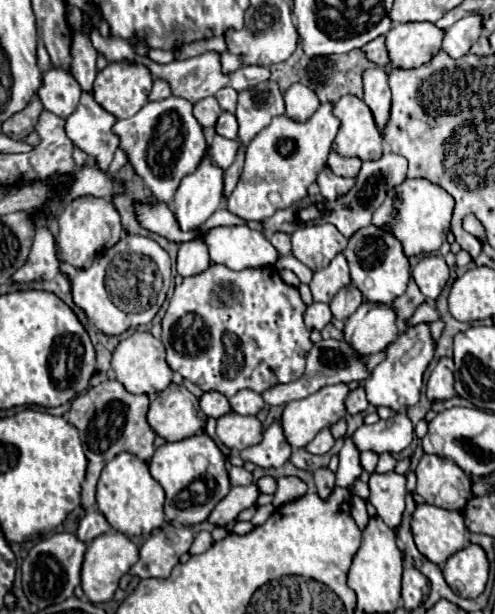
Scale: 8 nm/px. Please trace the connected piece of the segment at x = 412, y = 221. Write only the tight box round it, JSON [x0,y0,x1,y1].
[372,179,454,257]

